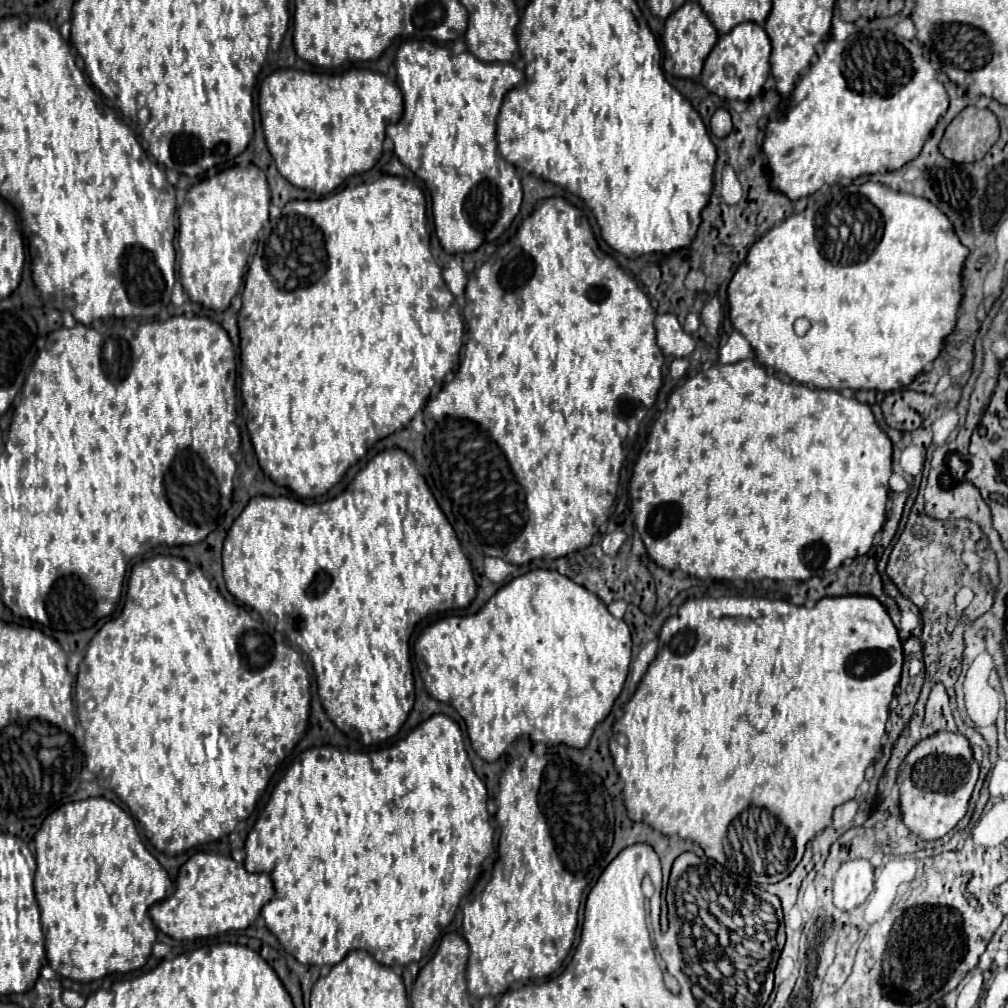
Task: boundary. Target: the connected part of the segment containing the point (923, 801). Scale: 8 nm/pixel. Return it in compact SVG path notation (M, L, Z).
M940 731L922 739L908 753L898 773L900 811L906 827L926 841L944 837L966 815L968 801L978 781L978 771L980 767L964 735Z

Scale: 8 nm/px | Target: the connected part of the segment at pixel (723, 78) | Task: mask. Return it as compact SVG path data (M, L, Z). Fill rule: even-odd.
M740 23L730 33L720 35L718 43L710 51L702 71L702 85L720 99L750 101L762 91L768 73L770 73L770 39L764 27L756 23Z

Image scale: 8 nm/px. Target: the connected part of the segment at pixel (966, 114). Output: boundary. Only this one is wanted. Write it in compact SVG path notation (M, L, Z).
M966 107L948 125L940 141L940 151L950 161L974 163L990 151L990 147L998 141L998 135L1000 127L992 111Z

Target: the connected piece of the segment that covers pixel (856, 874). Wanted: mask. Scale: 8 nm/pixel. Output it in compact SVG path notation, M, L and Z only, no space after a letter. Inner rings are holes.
M866 859L842 863L834 879L834 905L852 911L874 891L874 867Z

